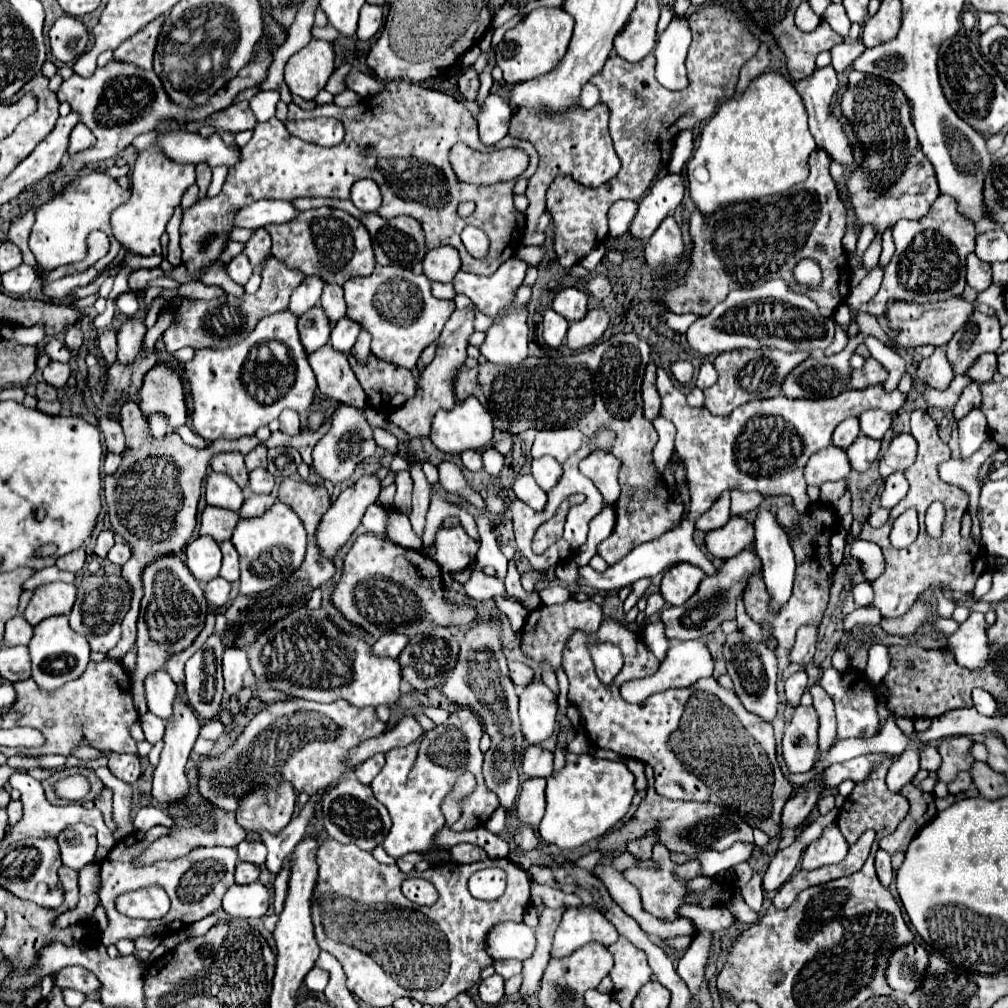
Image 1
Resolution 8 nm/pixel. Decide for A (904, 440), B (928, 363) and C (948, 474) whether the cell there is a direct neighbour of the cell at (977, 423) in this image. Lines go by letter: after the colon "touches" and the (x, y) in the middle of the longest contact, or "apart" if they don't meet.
A: apart
B: apart
C: touches (974, 453)

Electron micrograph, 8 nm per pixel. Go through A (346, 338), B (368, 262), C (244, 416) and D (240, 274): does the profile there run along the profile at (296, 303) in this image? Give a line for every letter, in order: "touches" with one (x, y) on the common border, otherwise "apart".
A: apart
B: touches (316, 276)
C: touches (292, 313)
D: apart

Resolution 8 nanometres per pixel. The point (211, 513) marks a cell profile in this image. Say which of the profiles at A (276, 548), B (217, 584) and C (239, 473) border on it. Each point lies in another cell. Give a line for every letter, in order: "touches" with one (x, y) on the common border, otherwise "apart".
A: touches (234, 528)
B: apart
C: apart

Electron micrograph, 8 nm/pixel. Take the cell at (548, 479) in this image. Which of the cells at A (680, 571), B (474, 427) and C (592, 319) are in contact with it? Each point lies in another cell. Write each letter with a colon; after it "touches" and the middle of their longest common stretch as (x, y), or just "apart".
A: apart
B: apart
C: apart

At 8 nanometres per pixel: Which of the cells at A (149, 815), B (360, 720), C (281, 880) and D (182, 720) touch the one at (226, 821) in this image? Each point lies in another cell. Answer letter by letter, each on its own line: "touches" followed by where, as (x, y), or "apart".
A: touches (172, 818)
B: touches (213, 804)
C: apart
D: touches (179, 802)

